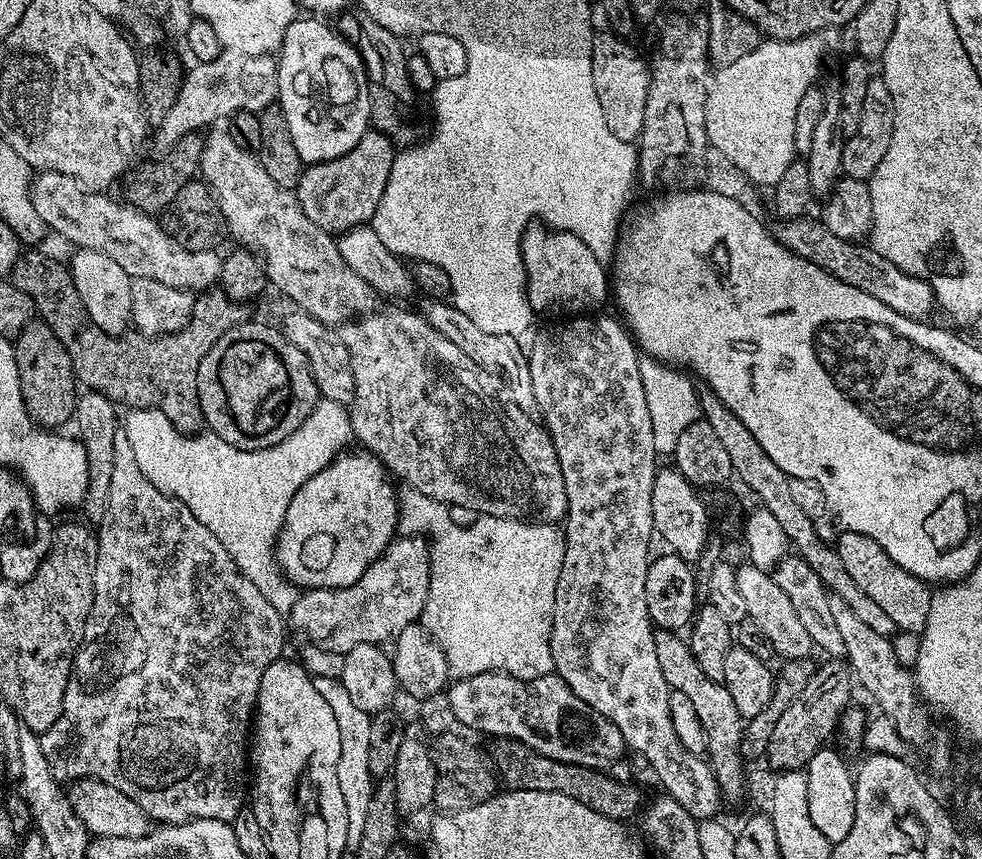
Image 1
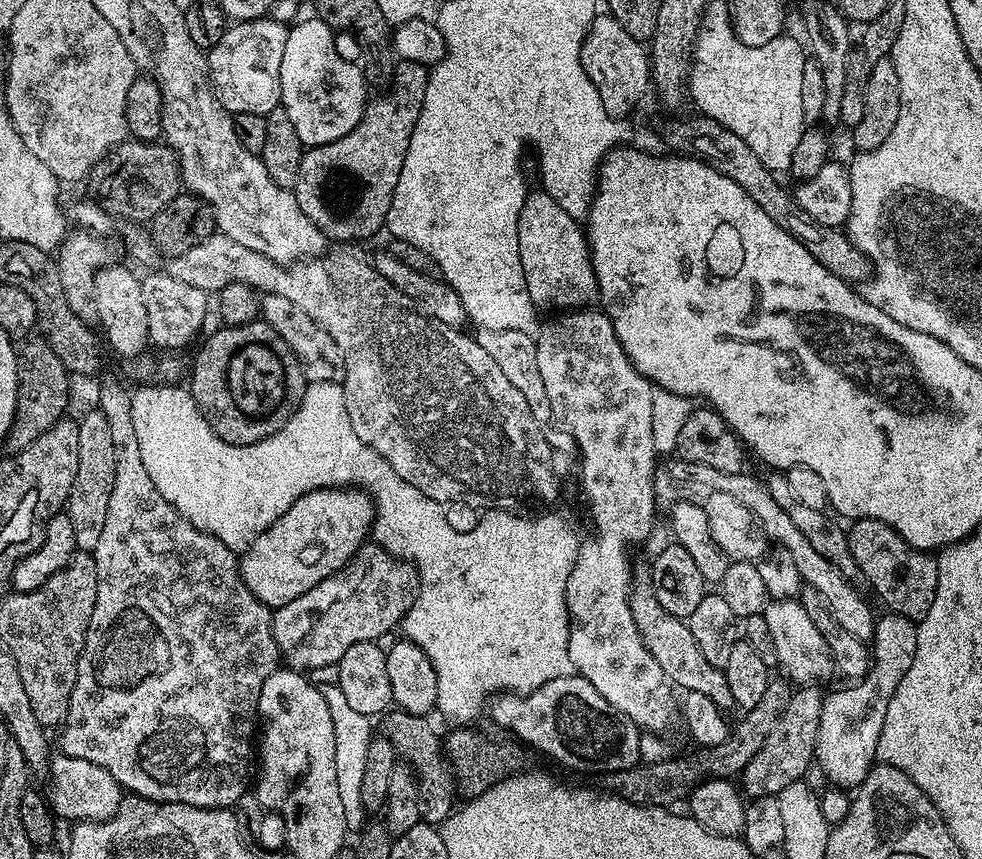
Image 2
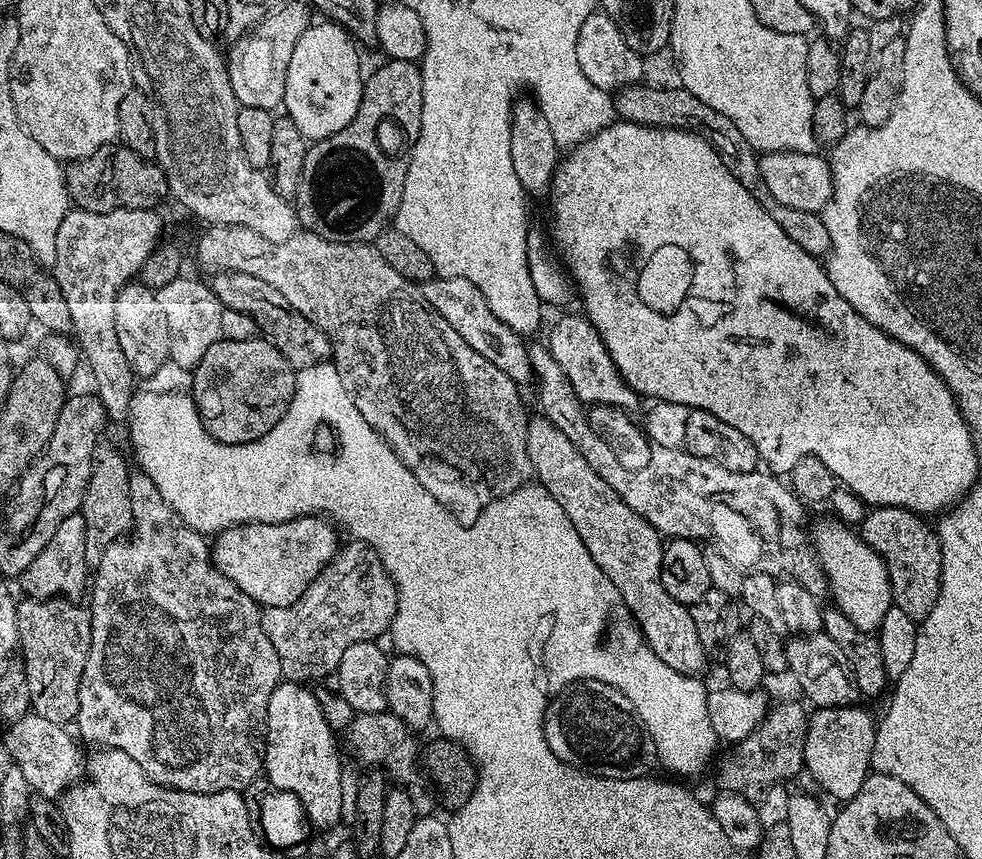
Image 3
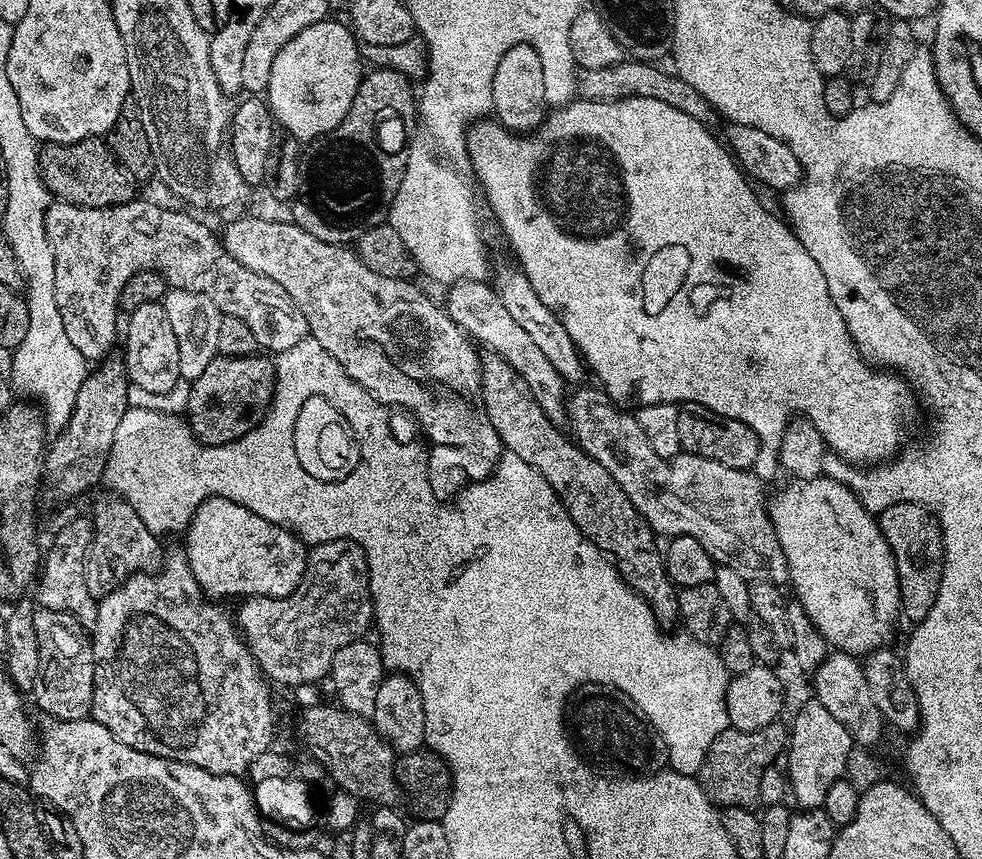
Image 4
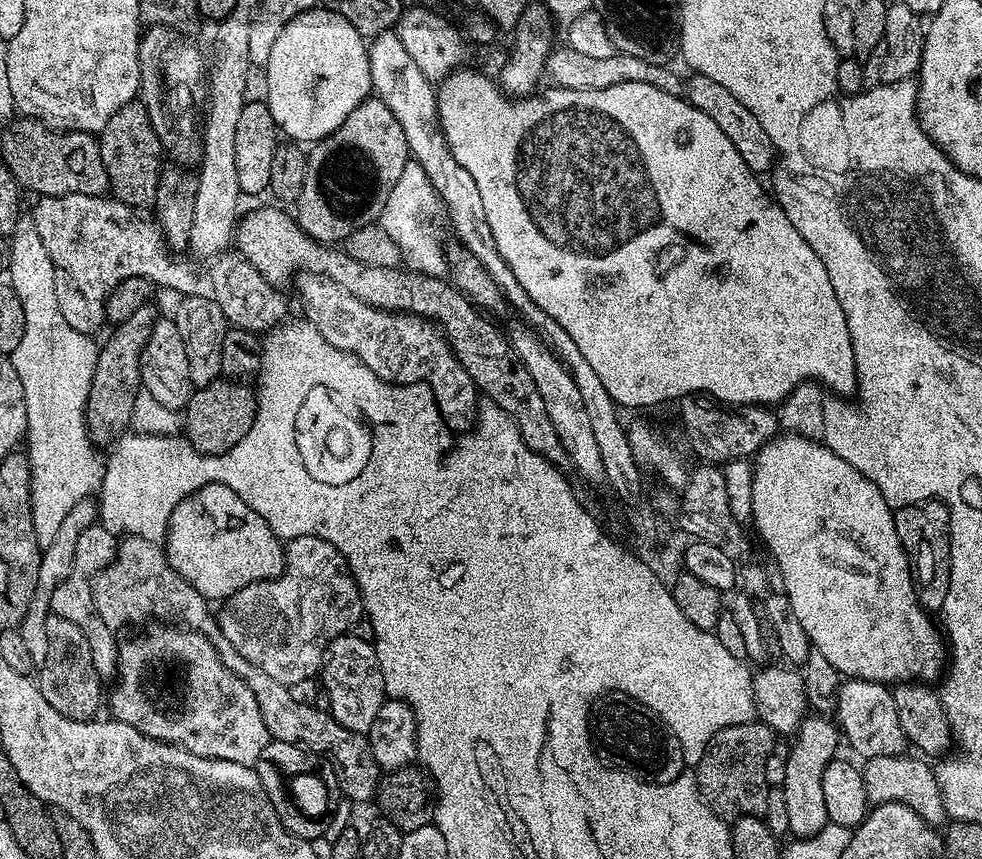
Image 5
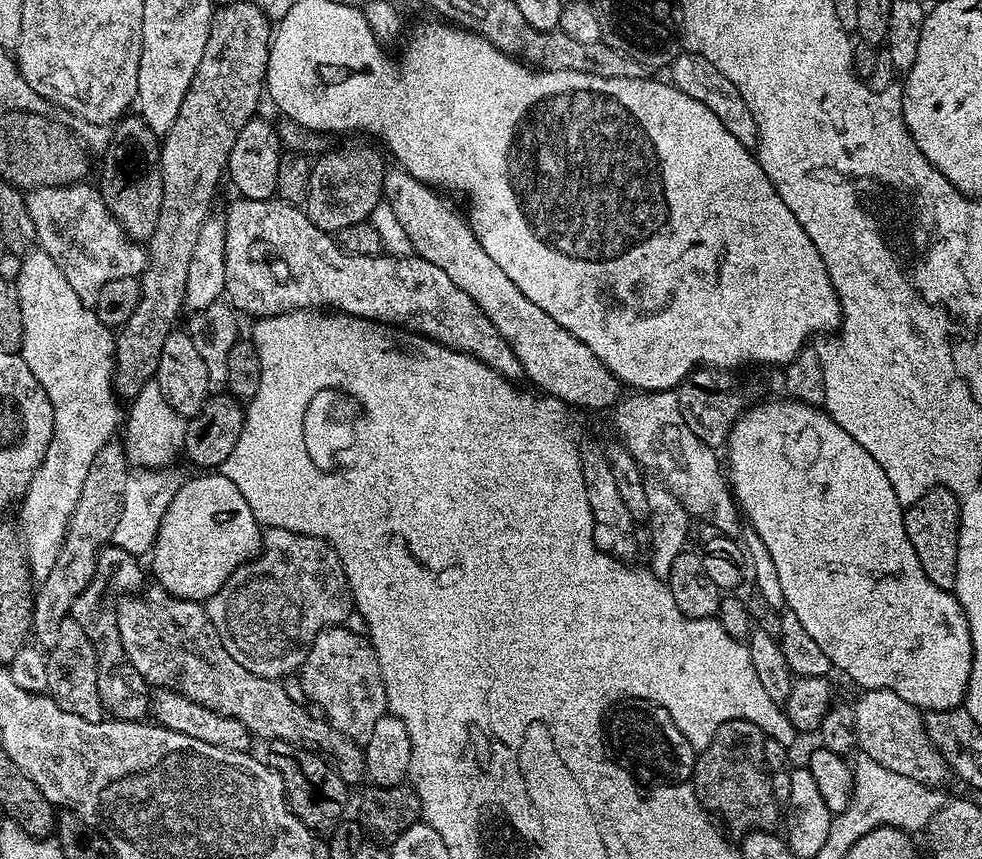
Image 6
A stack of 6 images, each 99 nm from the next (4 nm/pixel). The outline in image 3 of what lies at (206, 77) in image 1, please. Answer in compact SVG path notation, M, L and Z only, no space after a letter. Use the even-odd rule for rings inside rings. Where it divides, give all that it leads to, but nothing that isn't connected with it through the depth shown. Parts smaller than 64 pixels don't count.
M286 2L282 7L272 9L251 32L240 37L235 45L236 52L227 53L226 67L230 86L241 108L272 112L283 105L290 57L294 54L294 46L298 46L298 38L302 38L302 34L310 26L310 8L307 3L304 4Z

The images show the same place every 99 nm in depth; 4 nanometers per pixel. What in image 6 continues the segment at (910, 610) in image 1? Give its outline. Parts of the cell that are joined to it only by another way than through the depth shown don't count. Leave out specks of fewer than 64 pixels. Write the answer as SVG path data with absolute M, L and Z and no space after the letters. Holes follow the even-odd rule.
M931 488L918 502L907 505L904 513L906 538L926 570L926 578L942 590L952 592L956 587L956 563L958 562L958 534L960 533L960 507L958 498L949 488Z

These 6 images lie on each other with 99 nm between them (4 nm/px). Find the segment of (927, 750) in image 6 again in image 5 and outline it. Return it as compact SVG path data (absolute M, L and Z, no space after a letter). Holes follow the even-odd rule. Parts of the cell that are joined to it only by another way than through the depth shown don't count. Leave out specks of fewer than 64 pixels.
M845 679L841 683L838 694L836 695L836 710L834 713L835 723L842 733L843 739L848 739L848 744L863 758L873 756L898 756L905 751L906 741L902 722L898 720L898 708L894 706L892 688L886 684L870 682L869 680Z

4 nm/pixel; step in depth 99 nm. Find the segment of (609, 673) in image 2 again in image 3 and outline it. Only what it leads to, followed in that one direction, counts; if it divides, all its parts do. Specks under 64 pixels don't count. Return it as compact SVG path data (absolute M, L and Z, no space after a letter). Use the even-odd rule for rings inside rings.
M560 316L552 324L546 339L548 353L562 366L566 378L570 382L572 392L580 399L581 405L619 406L629 410L638 403L636 391L626 383L622 374L614 366L598 330L588 321L587 316Z

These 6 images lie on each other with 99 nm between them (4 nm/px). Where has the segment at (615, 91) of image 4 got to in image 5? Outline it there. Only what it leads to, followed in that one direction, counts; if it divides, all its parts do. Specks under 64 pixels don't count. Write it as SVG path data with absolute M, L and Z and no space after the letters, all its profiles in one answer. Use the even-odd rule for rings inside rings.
M567 46L553 51L544 62L547 79L555 87L570 90L606 90L606 86L618 86L618 82L646 82L646 86L658 86L658 90L666 90L666 94L681 95L686 84L671 71L671 67L663 64L642 62L642 58L634 58L625 52L617 52L610 58L589 58L586 54L578 54L578 50Z

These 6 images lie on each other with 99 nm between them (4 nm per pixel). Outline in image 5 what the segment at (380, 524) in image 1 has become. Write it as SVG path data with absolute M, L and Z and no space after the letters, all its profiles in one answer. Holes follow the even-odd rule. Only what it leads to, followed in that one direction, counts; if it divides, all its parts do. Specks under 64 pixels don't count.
M207 484L178 502L168 523L170 566L209 602L223 602L242 586L279 576L284 569L284 550L274 530L225 484Z

